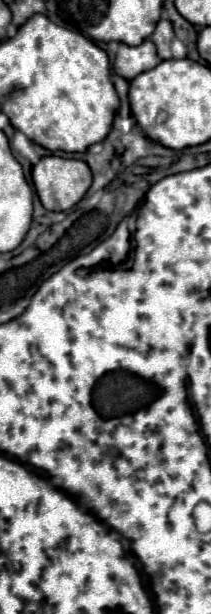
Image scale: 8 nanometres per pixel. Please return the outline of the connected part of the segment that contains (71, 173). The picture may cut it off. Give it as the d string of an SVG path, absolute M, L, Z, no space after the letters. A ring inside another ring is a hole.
M45 156L33 166L33 184L47 210L69 210L89 190L91 170L83 160Z

